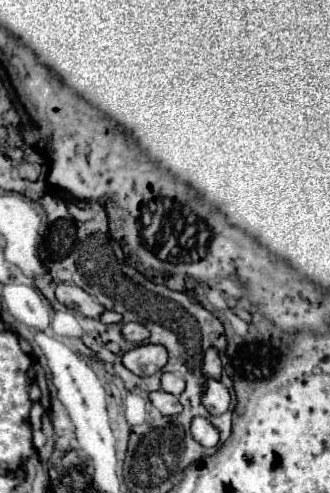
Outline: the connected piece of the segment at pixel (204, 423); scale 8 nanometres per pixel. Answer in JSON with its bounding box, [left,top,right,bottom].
[190,418,218,448]

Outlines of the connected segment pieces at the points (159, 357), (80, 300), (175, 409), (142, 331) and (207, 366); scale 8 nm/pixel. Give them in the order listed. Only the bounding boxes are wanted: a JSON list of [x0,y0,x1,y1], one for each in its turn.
[[122,344,168,376],[56,284,104,318],[150,390,182,416],[122,324,150,344],[202,348,222,380]]

